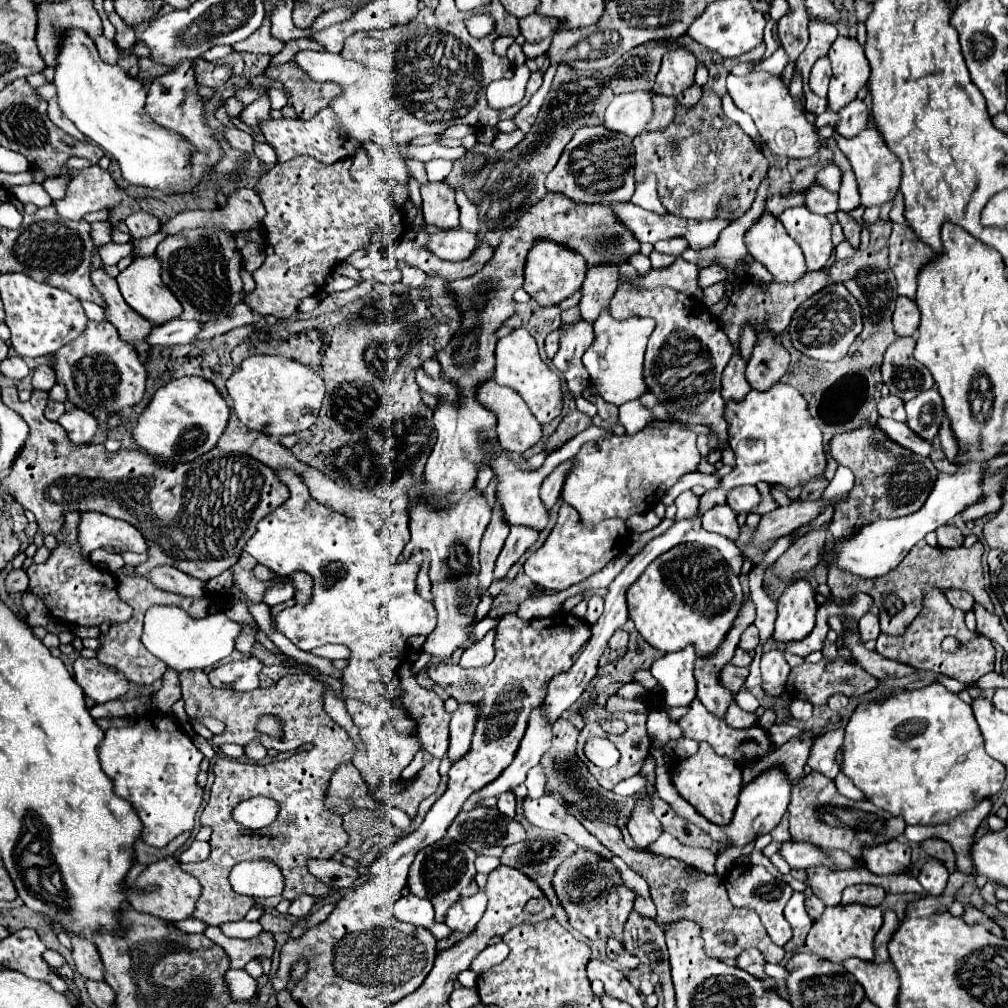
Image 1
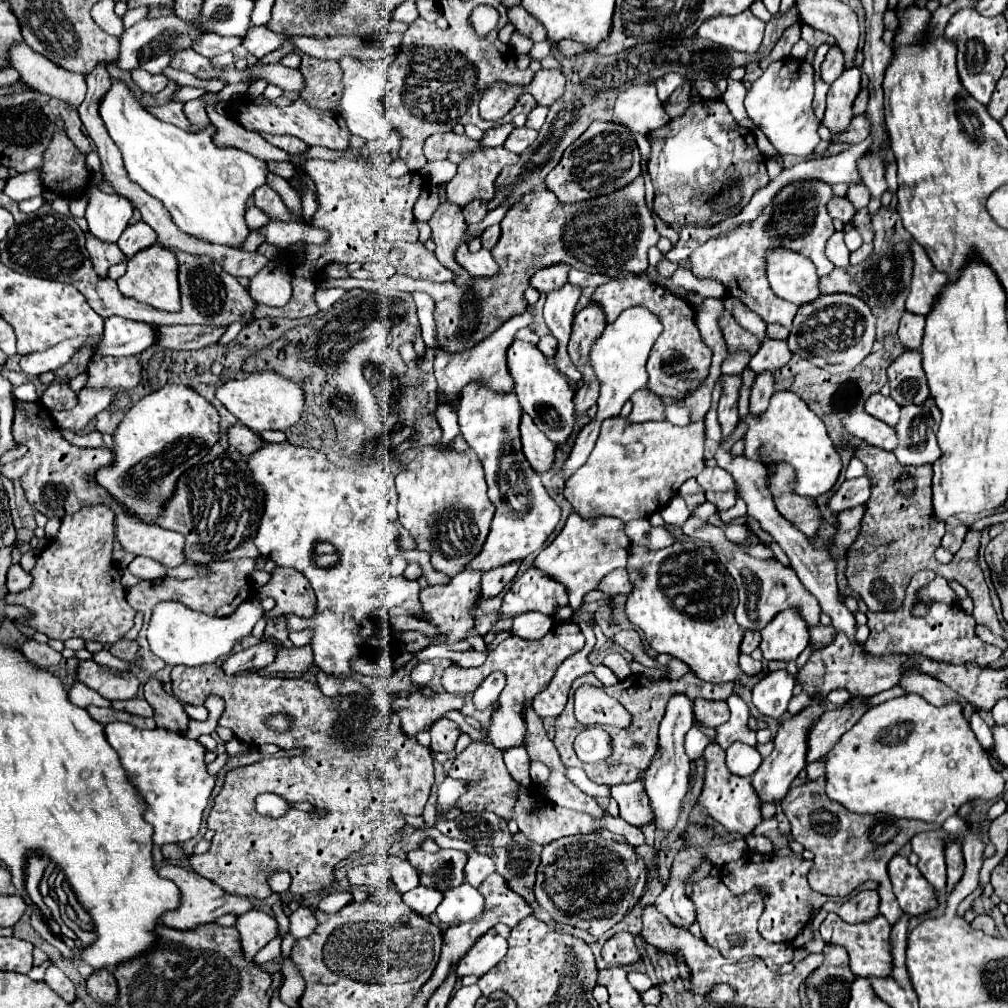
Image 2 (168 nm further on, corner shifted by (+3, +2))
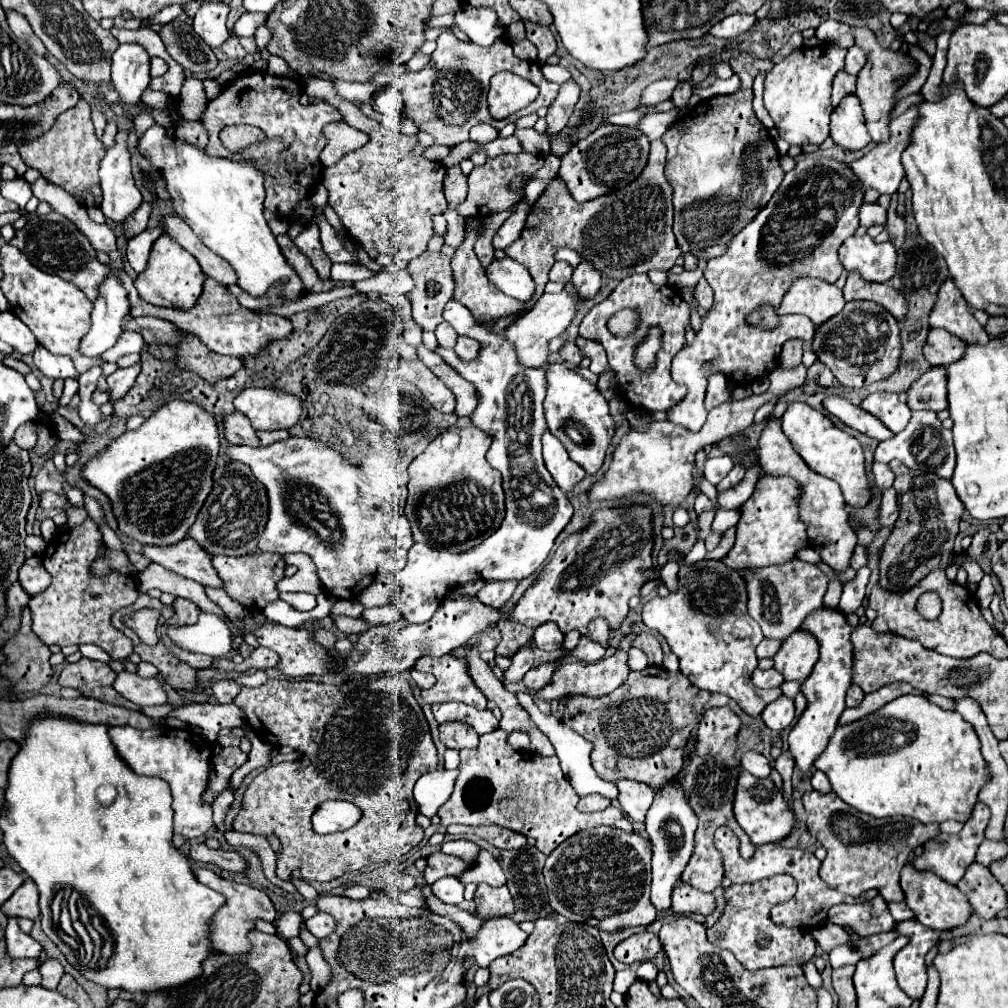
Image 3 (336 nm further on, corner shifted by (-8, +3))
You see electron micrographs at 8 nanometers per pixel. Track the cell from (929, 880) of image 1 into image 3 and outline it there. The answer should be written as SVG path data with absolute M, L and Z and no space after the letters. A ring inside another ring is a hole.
M978 801L972 809L972 815L970 819L964 823L964 829L956 835L948 835L948 833L940 833L938 839L930 839L926 845L924 845L924 855L922 857L916 857L912 859L912 865L920 871L928 869L928 871L934 871L938 877L942 877L944 881L948 883L958 883L966 871L966 867L974 861L976 857L976 849L978 845L984 841L984 829L988 825L988 807ZM942 839L942 841L940 841Z

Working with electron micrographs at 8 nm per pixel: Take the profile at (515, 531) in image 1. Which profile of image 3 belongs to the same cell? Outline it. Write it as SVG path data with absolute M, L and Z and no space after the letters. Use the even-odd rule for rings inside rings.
M486 581L476 597L494 609L500 609L512 597L516 585L518 581Z

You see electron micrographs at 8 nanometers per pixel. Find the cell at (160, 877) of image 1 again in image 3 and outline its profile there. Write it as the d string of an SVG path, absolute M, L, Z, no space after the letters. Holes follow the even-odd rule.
M194 869L194 875L196 879L222 893L226 903L212 915L210 919L210 941L212 941L212 949L214 951L222 951L222 953L228 953L228 955L236 955L236 953L246 953L250 949L248 945L248 939L246 939L246 933L254 927L254 919L256 917L262 917L266 921L274 921L276 919L276 909L270 901L270 897L262 891L262 889L254 889L250 885L242 885L242 883L236 883L236 881L228 881L228 879L222 879L218 877L216 873L212 873L210 869Z

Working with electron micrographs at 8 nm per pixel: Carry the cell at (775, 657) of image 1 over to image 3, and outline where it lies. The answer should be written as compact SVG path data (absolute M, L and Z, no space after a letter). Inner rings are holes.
M780 695L772 703L768 703L762 711L762 721L772 729L772 731L782 731L790 727L794 721L794 699Z

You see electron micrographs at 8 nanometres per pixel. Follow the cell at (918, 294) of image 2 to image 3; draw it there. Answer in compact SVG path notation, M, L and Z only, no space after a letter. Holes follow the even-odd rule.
M946 279L936 295L936 303L930 311L928 323L932 327L942 327L964 341L988 341L986 331L972 315L966 299L958 291L952 279Z

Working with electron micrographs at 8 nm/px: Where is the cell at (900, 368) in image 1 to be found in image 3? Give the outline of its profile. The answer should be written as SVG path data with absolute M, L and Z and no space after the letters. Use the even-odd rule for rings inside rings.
M942 365L924 371L908 389L910 409L942 411L948 407L946 401L946 369Z

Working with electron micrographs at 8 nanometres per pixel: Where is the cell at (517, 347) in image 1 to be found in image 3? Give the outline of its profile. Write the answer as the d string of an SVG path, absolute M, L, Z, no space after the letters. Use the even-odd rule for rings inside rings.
M546 363L546 399L544 417L548 429L570 453L570 459L584 467L586 473L596 473L604 461L608 441L614 433L616 423L608 413L608 401L600 395L598 387L586 381L580 373L570 369L566 363Z

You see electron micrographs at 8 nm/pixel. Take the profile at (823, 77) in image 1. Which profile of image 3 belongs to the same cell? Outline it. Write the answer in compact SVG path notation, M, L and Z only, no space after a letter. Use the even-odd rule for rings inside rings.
M852 45L852 47L848 49L848 55L846 55L846 65L844 65L844 71L846 71L846 73L850 73L850 75L856 75L856 73L862 69L864 61L866 61L864 51L862 51L862 49L858 49L856 45Z

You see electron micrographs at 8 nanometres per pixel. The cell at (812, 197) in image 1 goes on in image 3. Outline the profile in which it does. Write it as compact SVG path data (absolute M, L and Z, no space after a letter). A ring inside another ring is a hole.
M862 203L860 211L858 211L858 217L860 217L860 225L862 227L884 225L884 221L886 221L886 209L882 209L876 203Z

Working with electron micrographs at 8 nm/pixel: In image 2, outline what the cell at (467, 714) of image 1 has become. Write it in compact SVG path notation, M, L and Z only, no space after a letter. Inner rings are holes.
M501 672L489 674L489 676L481 682L481 686L475 690L473 704L475 704L477 708L487 708L493 700L499 698L499 694L501 694L503 688L505 688L505 674L501 674Z

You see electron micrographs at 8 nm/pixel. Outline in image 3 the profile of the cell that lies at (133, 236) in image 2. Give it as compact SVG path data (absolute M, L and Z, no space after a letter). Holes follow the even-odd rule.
M156 227L156 229L144 229L140 235L132 237L128 241L128 263L130 267L140 273L146 269L146 263L148 263L148 255L150 255L150 249L152 249L152 243L162 235L162 229Z

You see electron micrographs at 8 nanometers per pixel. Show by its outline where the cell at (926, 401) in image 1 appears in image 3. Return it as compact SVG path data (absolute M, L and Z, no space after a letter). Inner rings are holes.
M912 411L912 419L906 425L906 429L896 433L890 441L878 443L876 447L874 463L890 463L892 459L902 461L910 469L932 469L936 475L950 479L956 463L952 433L944 429L944 435L942 435L942 421L934 411Z

